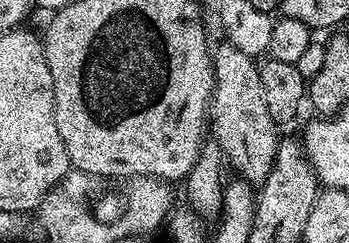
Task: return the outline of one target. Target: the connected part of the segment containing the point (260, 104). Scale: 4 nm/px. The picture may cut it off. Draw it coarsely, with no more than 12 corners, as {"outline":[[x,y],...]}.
{"outline":[[212,51],[210,131],[239,178],[267,181],[278,124],[257,60]]}

